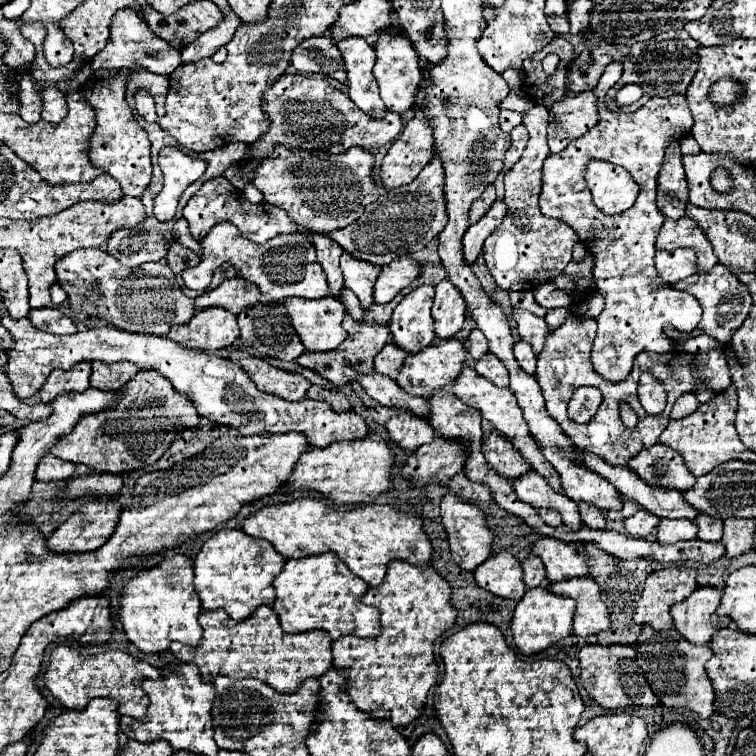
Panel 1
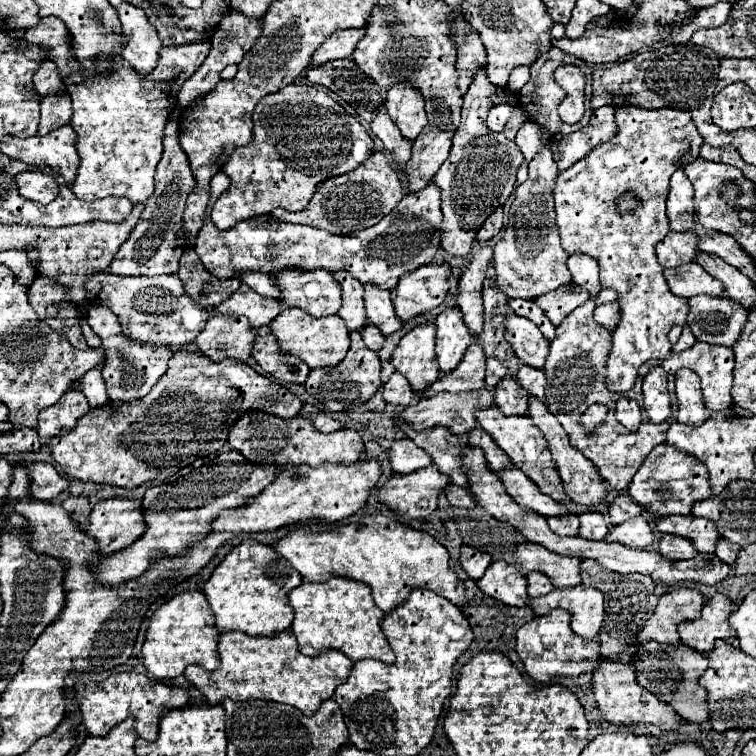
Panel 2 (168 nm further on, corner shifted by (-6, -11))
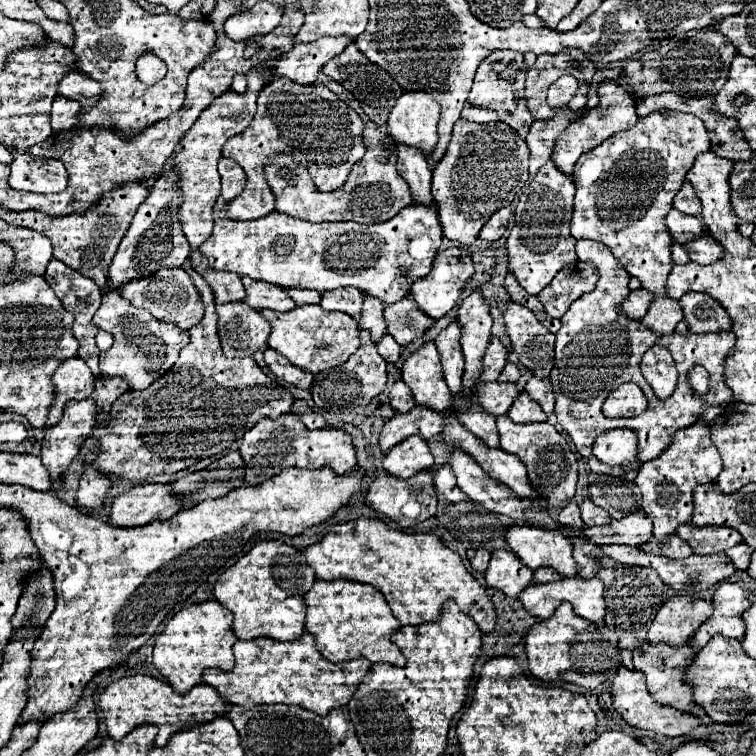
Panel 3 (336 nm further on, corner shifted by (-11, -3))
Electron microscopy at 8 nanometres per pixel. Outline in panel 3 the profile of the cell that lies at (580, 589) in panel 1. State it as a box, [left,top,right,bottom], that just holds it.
[520,577,606,623]

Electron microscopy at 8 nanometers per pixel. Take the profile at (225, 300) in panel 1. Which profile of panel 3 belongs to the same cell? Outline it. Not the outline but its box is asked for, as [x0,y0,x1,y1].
[242,277,296,313]

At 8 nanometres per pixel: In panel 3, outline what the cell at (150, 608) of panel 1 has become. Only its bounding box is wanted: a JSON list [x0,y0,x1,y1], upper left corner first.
[154,601,236,693]

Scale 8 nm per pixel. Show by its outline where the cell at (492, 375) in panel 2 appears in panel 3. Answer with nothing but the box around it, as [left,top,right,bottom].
[498,361,520,383]

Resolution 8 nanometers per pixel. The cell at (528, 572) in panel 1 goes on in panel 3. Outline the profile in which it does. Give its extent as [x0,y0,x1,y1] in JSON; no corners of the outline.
[534,567,560,583]

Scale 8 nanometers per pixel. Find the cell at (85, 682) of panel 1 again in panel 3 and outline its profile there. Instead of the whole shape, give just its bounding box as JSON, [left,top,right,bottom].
[98,675,226,743]

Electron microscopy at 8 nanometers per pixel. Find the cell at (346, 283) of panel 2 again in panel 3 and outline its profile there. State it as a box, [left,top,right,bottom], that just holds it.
[358,293,386,341]

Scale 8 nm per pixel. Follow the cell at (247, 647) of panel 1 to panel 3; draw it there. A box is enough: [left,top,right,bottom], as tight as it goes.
[204,633,372,715]

